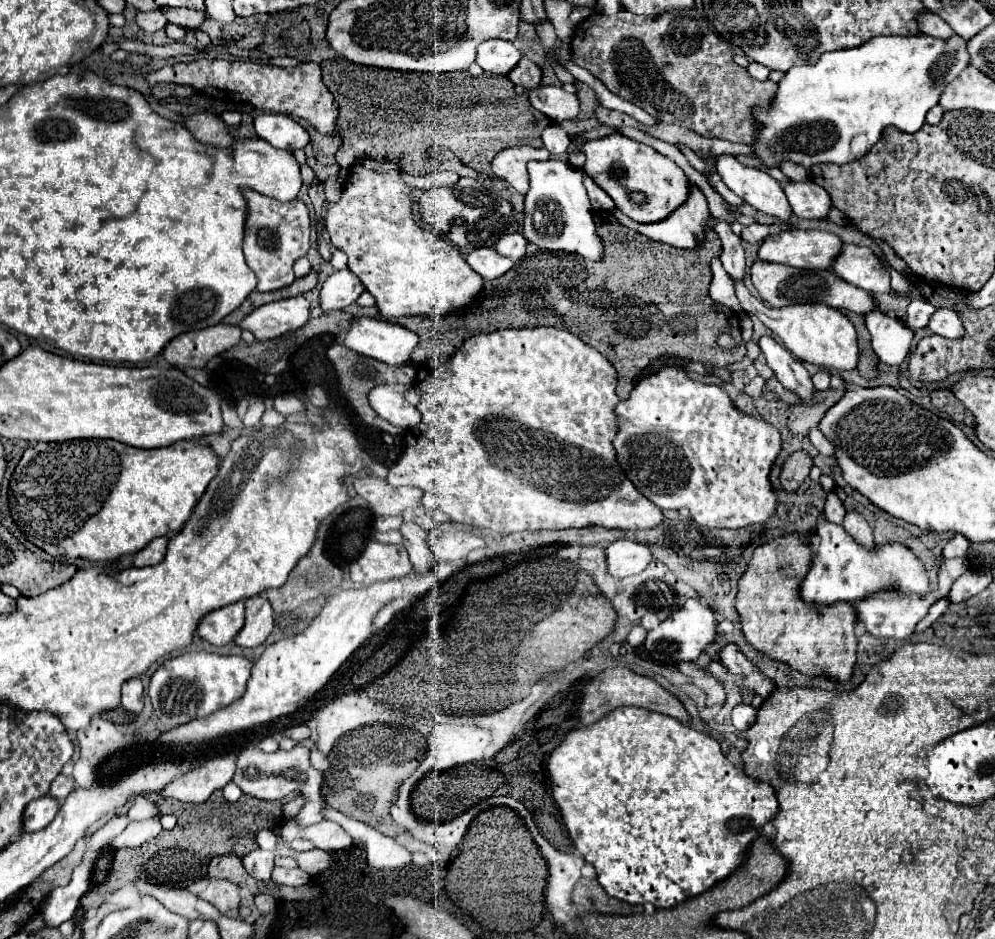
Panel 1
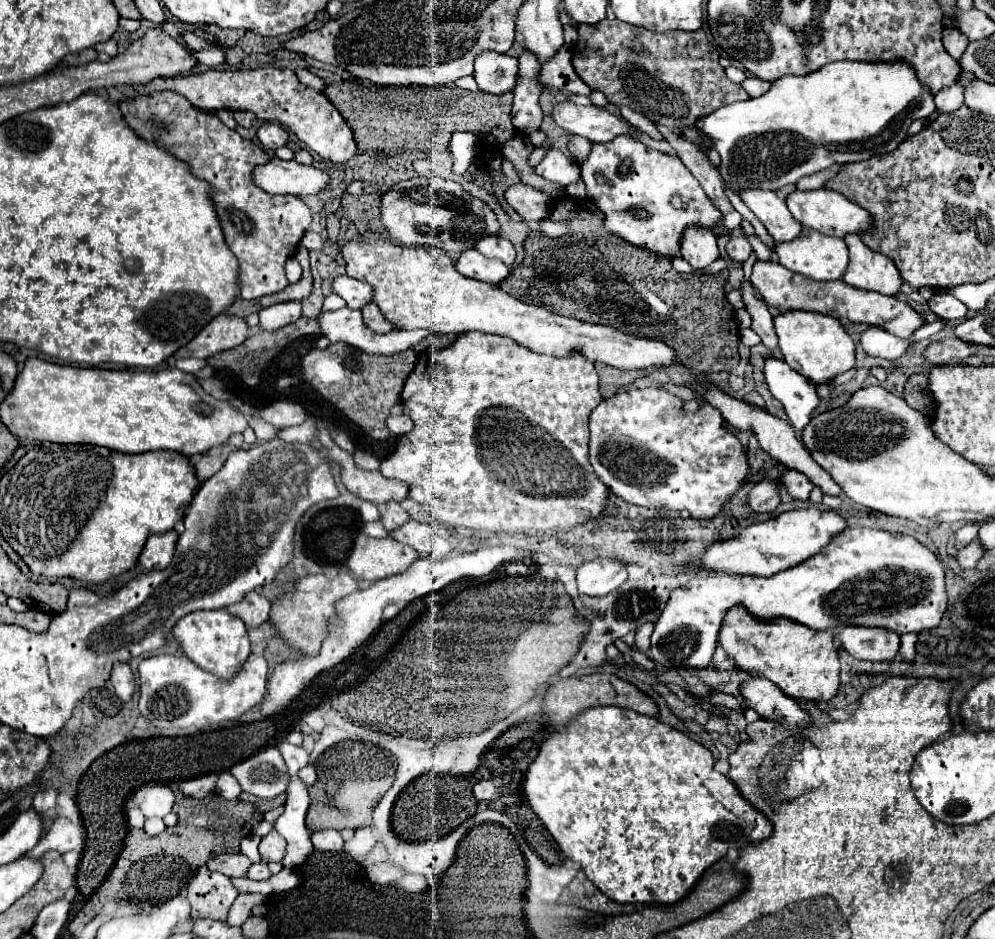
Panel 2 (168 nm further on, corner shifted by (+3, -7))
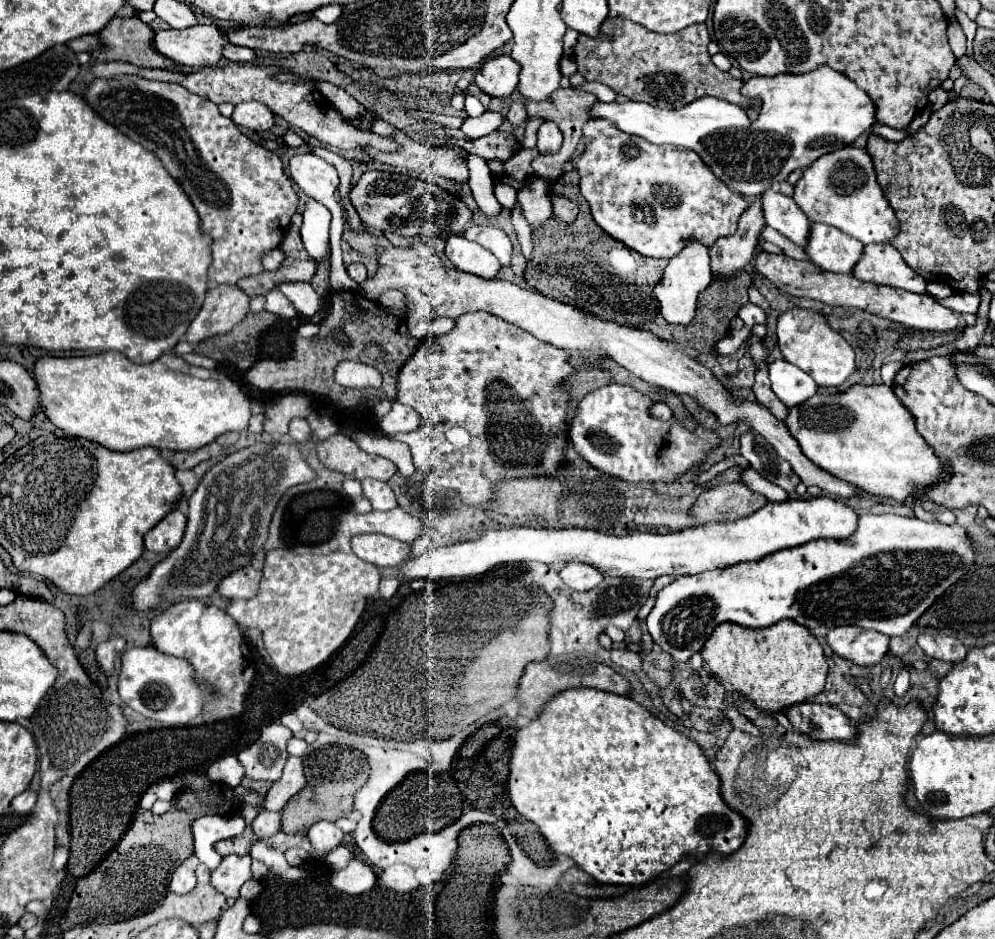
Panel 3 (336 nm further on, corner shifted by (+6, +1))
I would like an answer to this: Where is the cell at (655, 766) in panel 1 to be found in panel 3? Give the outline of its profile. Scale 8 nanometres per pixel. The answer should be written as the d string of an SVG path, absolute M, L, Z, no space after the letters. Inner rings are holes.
M574 687L560 691L554 695L540 711L540 715L530 721L526 727L520 727L514 735L514 745L510 753L510 773L508 773L508 797L514 805L514 809L526 817L530 823L534 823L546 843L550 845L552 851L568 855L580 869L584 869L588 875L598 879L600 883L614 883L614 885L642 885L656 877L658 873L670 869L672 865L706 855L706 853L720 853L720 855L730 855L734 853L746 839L748 823L742 819L742 815L734 813L722 799L720 799L720 781L718 775L712 771L708 759L704 757L702 749L698 747L696 741L688 739L686 735L674 731L672 727L664 725L658 717L654 717L646 707L636 703L634 699L626 695L616 695L616 693L606 693L598 689L588 689L588 687Z

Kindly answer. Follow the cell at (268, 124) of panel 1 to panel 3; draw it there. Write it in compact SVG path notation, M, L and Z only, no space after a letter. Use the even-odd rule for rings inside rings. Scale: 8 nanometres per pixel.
M246 101L246 103L238 103L234 107L234 113L230 117L236 125L252 129L252 131L266 131L274 125L274 115L272 111L258 101Z

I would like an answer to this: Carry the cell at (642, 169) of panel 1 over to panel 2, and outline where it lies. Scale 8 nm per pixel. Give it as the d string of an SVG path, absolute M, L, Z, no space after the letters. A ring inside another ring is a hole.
M619 135L607 143L595 143L587 161L581 165L581 177L587 185L587 197L595 201L595 205L605 213L607 231L637 247L647 247L649 251L655 251L659 255L679 257L679 239L687 225L695 223L713 227L713 223L721 217L721 213L713 207L711 199L701 189L699 181L689 173L681 159L647 149L641 141L629 135Z

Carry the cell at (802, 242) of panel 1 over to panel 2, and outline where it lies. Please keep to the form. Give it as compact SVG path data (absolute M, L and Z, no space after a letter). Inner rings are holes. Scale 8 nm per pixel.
M803 227L801 233L797 235L797 239L793 239L791 243L777 243L775 255L777 255L777 261L783 267L787 267L789 271L795 271L795 273L805 275L805 277L815 279L815 281L841 279L841 275L845 273L847 261L849 261L847 245L845 245L843 239L829 237L829 235L823 235L819 231L809 231L807 227Z

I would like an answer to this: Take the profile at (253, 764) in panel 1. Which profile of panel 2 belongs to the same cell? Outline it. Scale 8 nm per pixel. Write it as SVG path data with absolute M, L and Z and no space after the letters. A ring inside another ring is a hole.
M275 747L237 763L231 767L231 775L245 793L259 799L275 799L279 793L287 791L287 765Z

